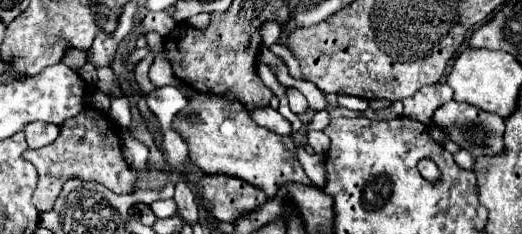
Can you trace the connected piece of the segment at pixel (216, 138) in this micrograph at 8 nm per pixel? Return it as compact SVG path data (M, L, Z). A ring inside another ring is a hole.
M189 90L189 104L175 116L171 128L181 134L189 148L189 160L207 174L229 174L237 176L257 188L261 188L269 198L277 194L281 184L285 182L301 182L311 184L307 174L303 172L297 156L295 142L289 136L275 134L259 124L255 124L245 112L245 108L233 100L225 100L215 94L201 94ZM197 116L197 122L191 124L189 118ZM297 166L297 168L295 168Z

